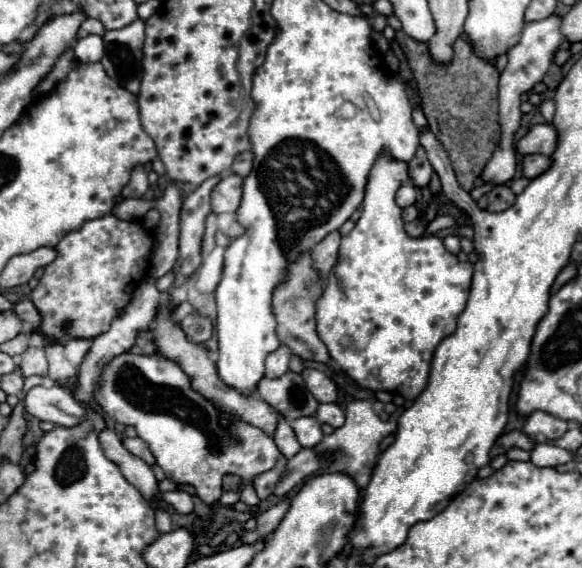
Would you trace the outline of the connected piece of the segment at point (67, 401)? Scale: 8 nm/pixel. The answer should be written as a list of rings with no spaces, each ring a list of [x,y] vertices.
[[[41,385],[25,393],[25,411],[39,421],[49,421],[61,427],[75,427],[87,421],[85,409],[69,391],[59,385]]]

